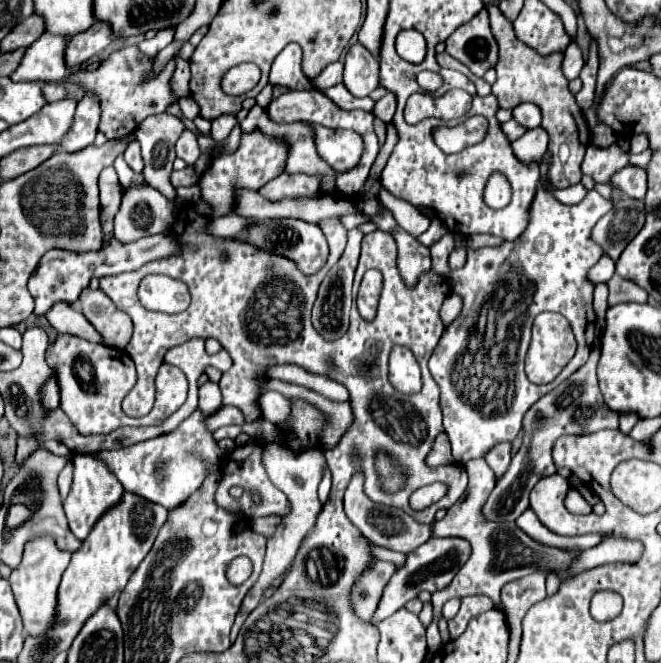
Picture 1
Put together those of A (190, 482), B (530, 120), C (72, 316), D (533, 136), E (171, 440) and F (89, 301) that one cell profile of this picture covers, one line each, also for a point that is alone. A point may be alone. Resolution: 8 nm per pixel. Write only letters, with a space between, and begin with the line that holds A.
A E
B
C
D
F

